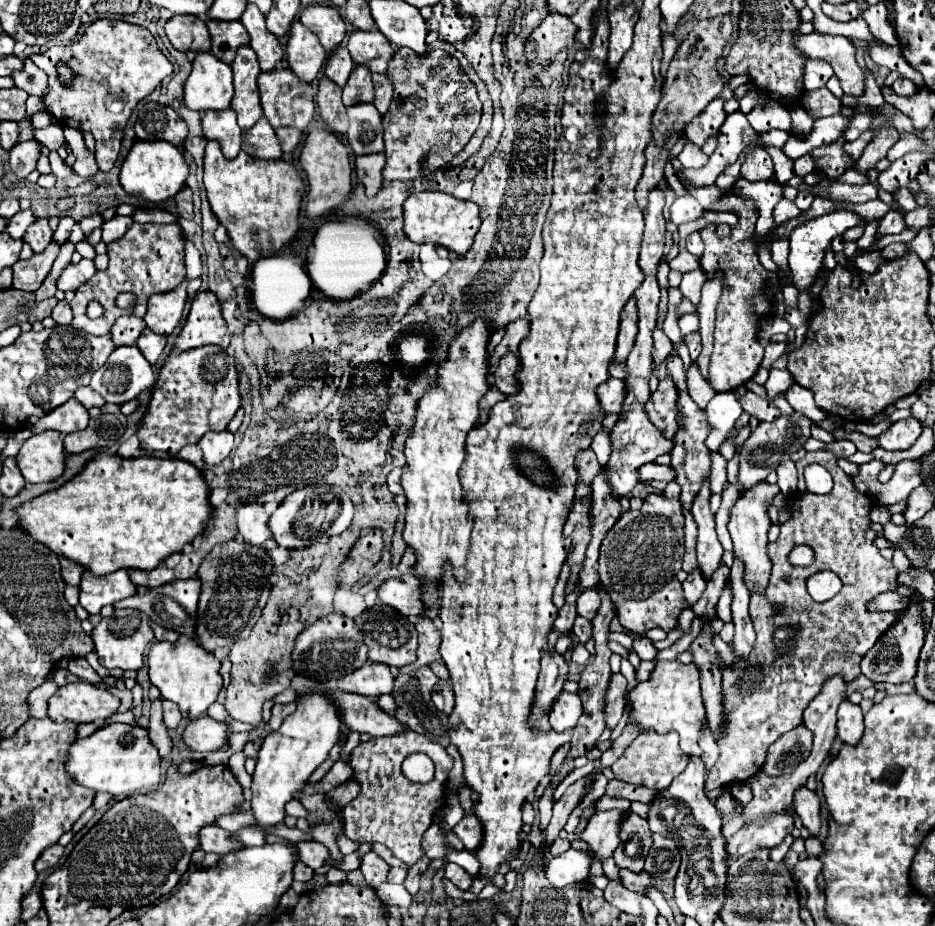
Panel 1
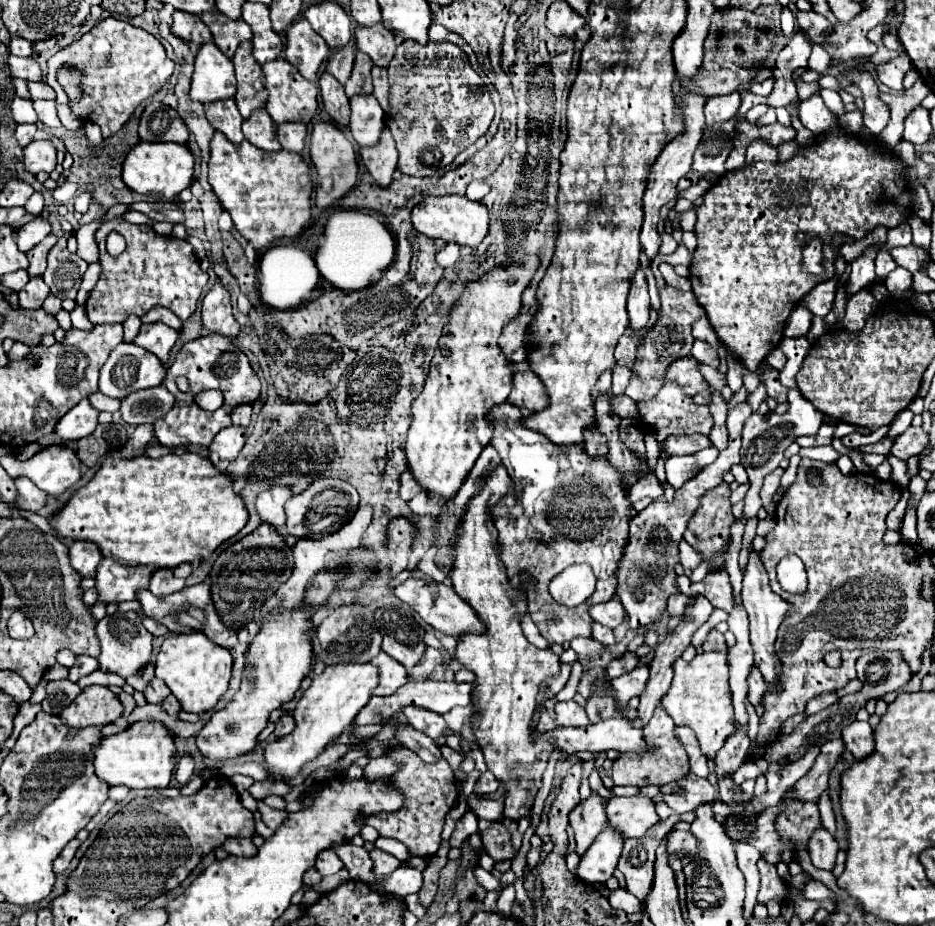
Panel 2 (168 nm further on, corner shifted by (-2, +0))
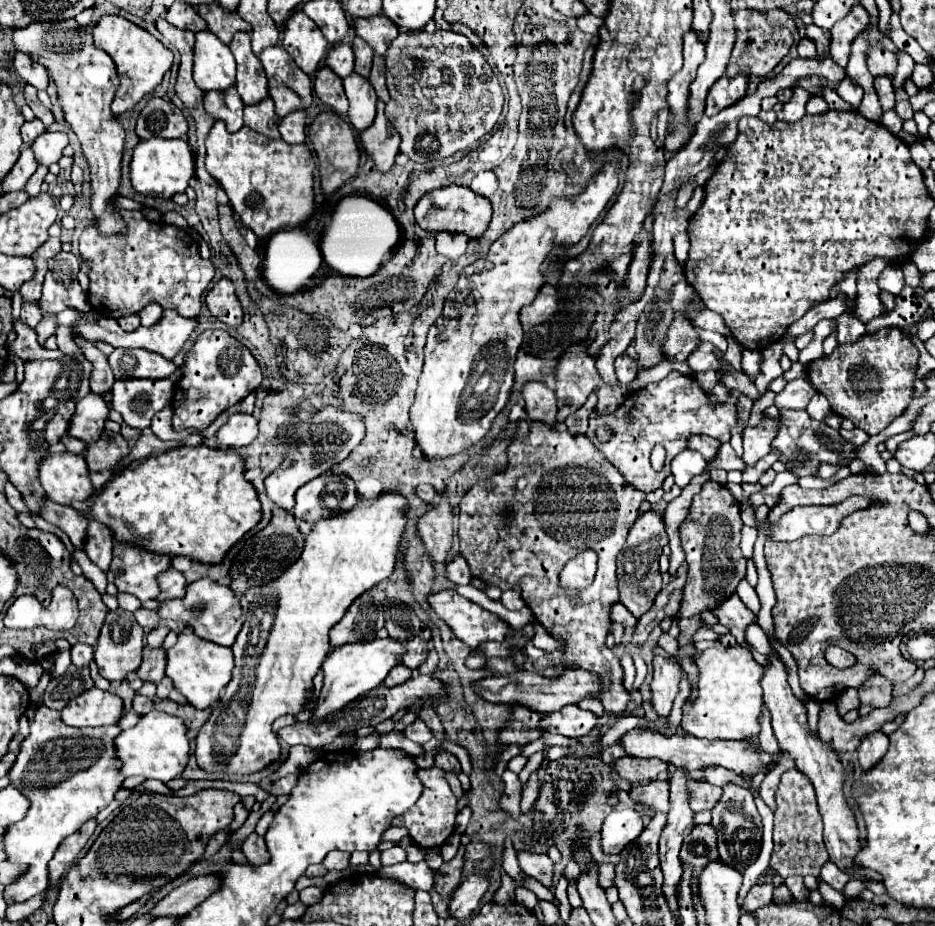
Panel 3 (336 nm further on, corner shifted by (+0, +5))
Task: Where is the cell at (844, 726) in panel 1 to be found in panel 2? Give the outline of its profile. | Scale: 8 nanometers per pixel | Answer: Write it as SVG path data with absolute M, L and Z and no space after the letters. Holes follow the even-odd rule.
M855 721L843 729L843 743L855 755L855 759L863 759L873 751L873 729L867 721Z

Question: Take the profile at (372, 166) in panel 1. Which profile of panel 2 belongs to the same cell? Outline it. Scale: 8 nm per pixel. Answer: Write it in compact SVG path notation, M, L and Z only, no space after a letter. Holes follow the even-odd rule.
M385 129L383 135L381 135L381 141L375 145L375 147L361 147L361 159L367 167L367 171L371 173L373 181L379 185L379 187L387 187L391 181L393 181L393 171L397 169L397 149L395 149L395 141L391 137L391 133Z

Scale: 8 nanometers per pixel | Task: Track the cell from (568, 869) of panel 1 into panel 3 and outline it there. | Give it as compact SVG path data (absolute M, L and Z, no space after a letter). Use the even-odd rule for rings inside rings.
M617 808L613 810L603 824L603 852L607 854L619 854L629 842L633 842L633 838L637 838L641 834L641 830L645 828L645 820L643 816L633 810L633 808Z

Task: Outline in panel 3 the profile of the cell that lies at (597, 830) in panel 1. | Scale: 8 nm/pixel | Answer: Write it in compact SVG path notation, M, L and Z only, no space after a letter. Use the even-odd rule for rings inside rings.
M653 780L649 784L635 786L631 792L631 798L655 806L657 812L667 812L669 810L669 782Z

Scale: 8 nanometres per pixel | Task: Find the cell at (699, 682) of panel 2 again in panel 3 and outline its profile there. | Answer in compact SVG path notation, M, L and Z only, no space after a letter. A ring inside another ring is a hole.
M733 646L727 650L705 650L697 654L699 674L699 698L693 704L685 704L685 716L681 728L697 738L707 740L743 740L759 734L759 716L763 712L763 690L761 674L763 666L757 664L749 650Z

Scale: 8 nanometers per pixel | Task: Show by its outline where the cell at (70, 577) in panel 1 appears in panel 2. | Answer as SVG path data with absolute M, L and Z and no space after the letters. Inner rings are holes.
M75 541L71 547L69 547L69 559L71 559L71 567L75 571L81 571L79 575L83 579L89 579L95 575L97 571L97 565L101 561L101 553L99 549L95 549L91 543L81 543L81 541Z

